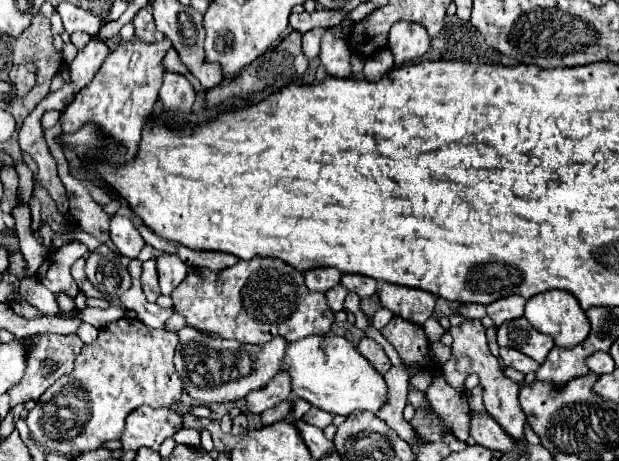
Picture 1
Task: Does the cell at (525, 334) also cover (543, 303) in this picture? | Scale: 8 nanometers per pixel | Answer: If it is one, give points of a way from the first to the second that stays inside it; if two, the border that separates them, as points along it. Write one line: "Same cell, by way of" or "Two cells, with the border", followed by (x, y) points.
Two cells, with the border (523, 317), (526, 317), (526, 320), (538, 332), (552, 336), (555, 345)

